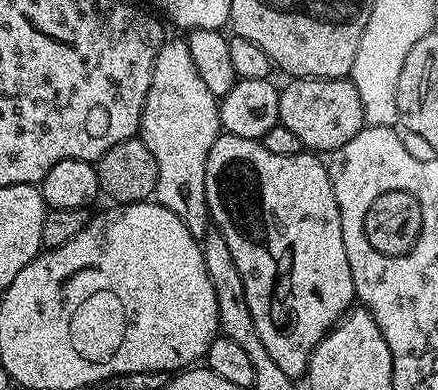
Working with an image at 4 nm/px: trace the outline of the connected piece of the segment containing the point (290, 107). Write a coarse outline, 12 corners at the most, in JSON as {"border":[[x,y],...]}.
{"border":[[352,79],[280,89],[279,121],[302,149],[332,154],[366,127]]}

